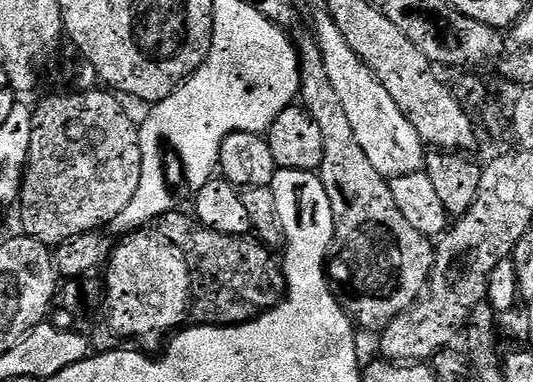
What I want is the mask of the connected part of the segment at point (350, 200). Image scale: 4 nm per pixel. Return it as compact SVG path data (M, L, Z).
M310 30L299 31L293 35L295 53L299 57L299 89L301 106L310 115L311 120L321 129L323 142L323 160L317 172L325 185L325 193L329 197L329 205L333 205L333 221L335 222L335 239L331 242L331 253L325 264L327 278L334 290L343 310L351 316L360 328L378 332L391 324L403 311L408 311L423 292L427 290L427 280L431 278L431 266L435 264L435 247L428 236L417 233L405 217L401 217L401 209L397 209L397 201L391 192L391 183L373 165L357 145L353 137L353 129L333 87L329 85L329 73L325 73L325 61L321 57L319 42Z

